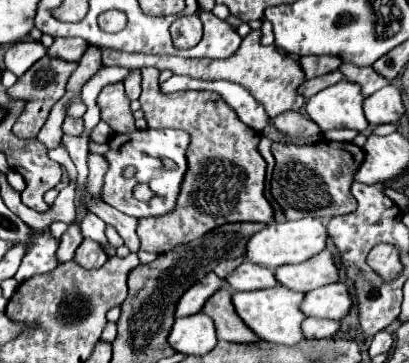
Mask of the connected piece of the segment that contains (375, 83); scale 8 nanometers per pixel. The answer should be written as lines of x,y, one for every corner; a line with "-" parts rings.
342,64
340,72
344,74
346,80
352,80
352,82
360,84
364,96
370,96
376,90
380,90
380,88
390,84
384,76
374,72
374,68
362,68
362,66
356,66
356,64

